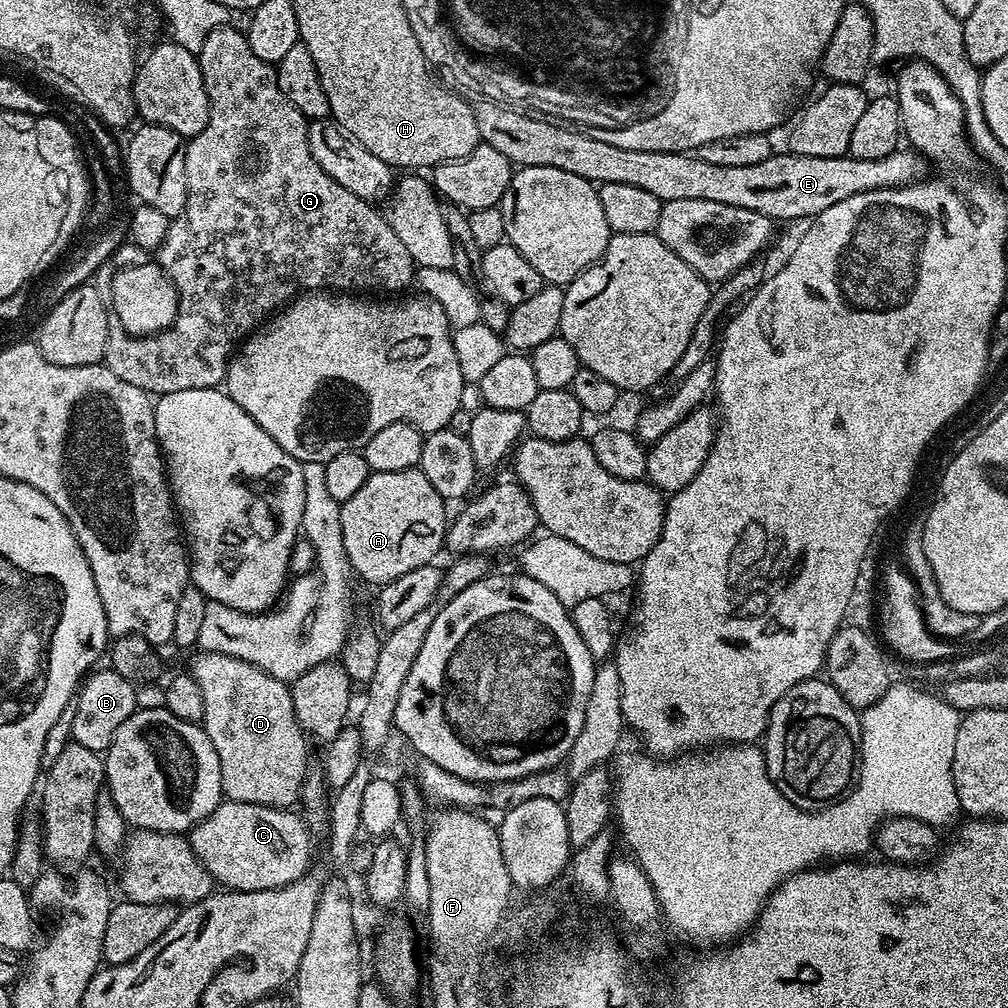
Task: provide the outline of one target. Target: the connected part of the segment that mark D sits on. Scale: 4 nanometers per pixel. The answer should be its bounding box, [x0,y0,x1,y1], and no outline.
[190,650,310,809]

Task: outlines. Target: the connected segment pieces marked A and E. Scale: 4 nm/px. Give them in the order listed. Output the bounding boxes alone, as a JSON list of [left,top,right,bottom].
[[340,467,450,586],[472,100,922,222]]

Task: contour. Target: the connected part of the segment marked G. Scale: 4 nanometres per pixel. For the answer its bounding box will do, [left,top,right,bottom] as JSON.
[102,26,418,394]

